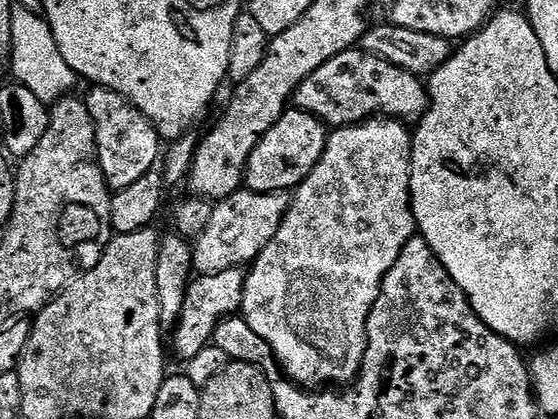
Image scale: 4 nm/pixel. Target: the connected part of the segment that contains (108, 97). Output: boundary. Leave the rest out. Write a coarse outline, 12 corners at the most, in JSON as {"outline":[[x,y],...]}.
{"outline":[[92,87],[96,160],[109,190],[157,168],[162,138],[122,95]]}

